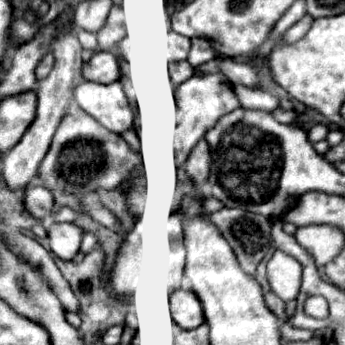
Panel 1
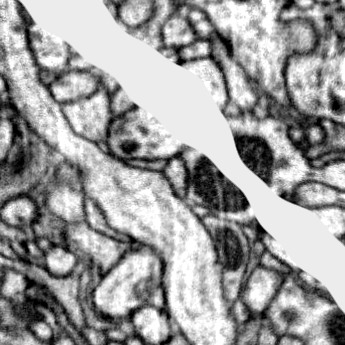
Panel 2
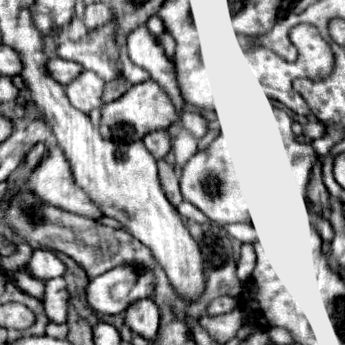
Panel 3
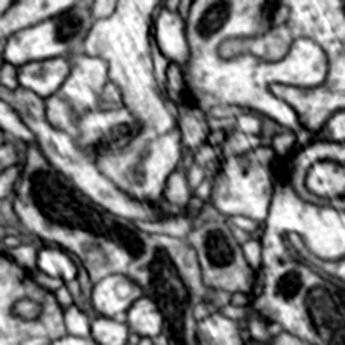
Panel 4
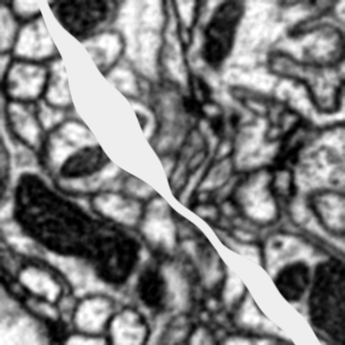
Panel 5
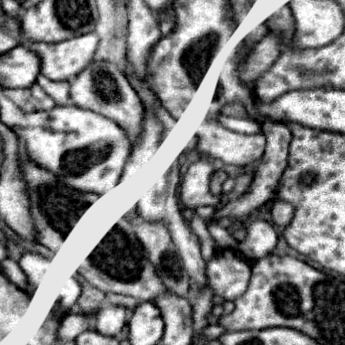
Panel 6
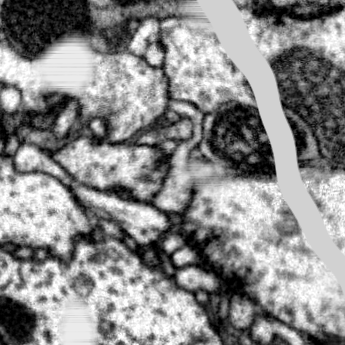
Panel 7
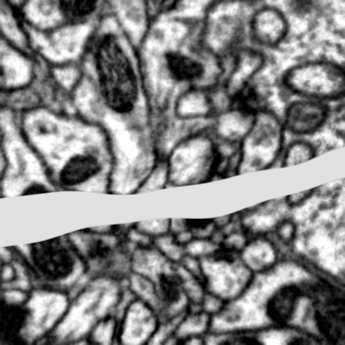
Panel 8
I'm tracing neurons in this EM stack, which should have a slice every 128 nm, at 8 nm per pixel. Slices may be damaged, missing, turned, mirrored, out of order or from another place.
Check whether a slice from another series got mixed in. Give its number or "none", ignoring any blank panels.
7

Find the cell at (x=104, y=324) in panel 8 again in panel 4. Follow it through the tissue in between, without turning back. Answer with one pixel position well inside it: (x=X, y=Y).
(x=113, y=296)

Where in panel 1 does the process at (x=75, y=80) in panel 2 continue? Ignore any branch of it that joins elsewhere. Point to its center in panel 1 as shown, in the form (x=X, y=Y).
(x=104, y=68)

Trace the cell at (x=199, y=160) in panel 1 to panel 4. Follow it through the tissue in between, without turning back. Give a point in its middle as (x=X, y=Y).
(x=178, y=192)

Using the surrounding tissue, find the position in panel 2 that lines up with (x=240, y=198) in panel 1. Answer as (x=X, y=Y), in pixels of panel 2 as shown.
(x=221, y=204)

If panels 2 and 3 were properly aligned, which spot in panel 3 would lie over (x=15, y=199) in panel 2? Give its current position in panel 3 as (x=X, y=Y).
(x=9, y=189)

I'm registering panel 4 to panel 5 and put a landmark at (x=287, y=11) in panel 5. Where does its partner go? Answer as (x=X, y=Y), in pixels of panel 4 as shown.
(x=267, y=29)

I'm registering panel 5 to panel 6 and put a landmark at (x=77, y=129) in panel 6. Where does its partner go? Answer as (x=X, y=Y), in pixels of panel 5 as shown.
(x=69, y=149)

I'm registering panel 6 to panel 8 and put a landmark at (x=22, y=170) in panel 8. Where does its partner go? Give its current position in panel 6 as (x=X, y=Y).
(x=15, y=180)

